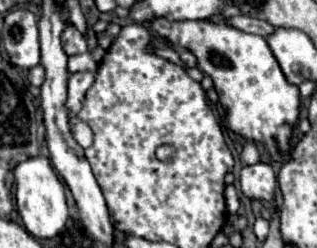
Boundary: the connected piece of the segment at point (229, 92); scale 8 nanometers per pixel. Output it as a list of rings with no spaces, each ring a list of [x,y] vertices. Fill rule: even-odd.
[[[156,17],[150,21],[150,27],[170,45],[194,53],[198,69],[212,77],[220,103],[226,109],[226,121],[234,133],[248,141],[264,143],[272,159],[280,163],[290,159],[290,137],[292,125],[298,121],[300,93],[296,85],[282,79],[282,69],[264,37],[216,21],[168,21],[166,17]],[[284,151],[286,157],[278,157]]]

